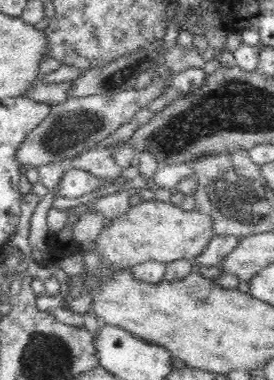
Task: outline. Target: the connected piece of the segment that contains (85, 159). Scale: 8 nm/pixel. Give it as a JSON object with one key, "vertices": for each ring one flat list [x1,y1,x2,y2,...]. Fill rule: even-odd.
{"vertices":[[100,146,89,151,83,151,72,161,67,161,70,168,78,168,96,175,101,179,118,182,124,168,115,162,115,153,111,147]]}

